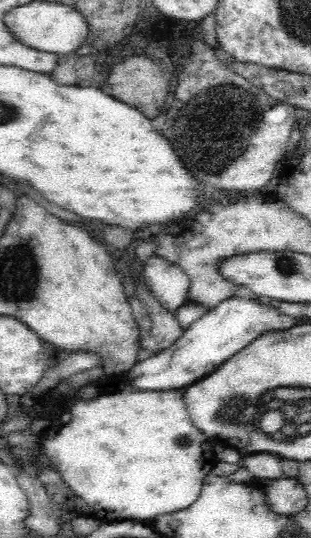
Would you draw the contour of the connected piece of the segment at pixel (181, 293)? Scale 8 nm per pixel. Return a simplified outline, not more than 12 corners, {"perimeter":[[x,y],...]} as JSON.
{"perimeter":[[152,254],[143,276],[152,297],[174,313],[189,302],[189,278]]}

